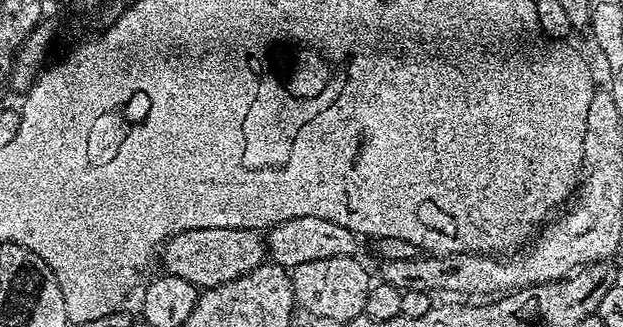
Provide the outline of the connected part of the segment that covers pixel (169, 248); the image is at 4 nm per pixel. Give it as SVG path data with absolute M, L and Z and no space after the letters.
M254 227L189 229L183 233L177 233L166 242L160 253L160 261L162 257L163 263L166 264L165 272L169 276L188 279L202 291L214 289L217 285L247 276L267 260L268 241L263 234L261 237L258 231Z

